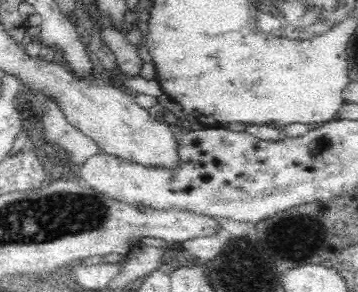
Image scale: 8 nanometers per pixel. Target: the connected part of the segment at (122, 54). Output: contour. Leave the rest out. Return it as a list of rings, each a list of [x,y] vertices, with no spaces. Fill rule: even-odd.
[[[103,22],[100,36],[104,44],[114,52],[115,62],[120,67],[124,76],[138,77],[142,70],[142,58],[138,56],[136,46],[125,36],[125,32],[117,31],[112,26]]]

